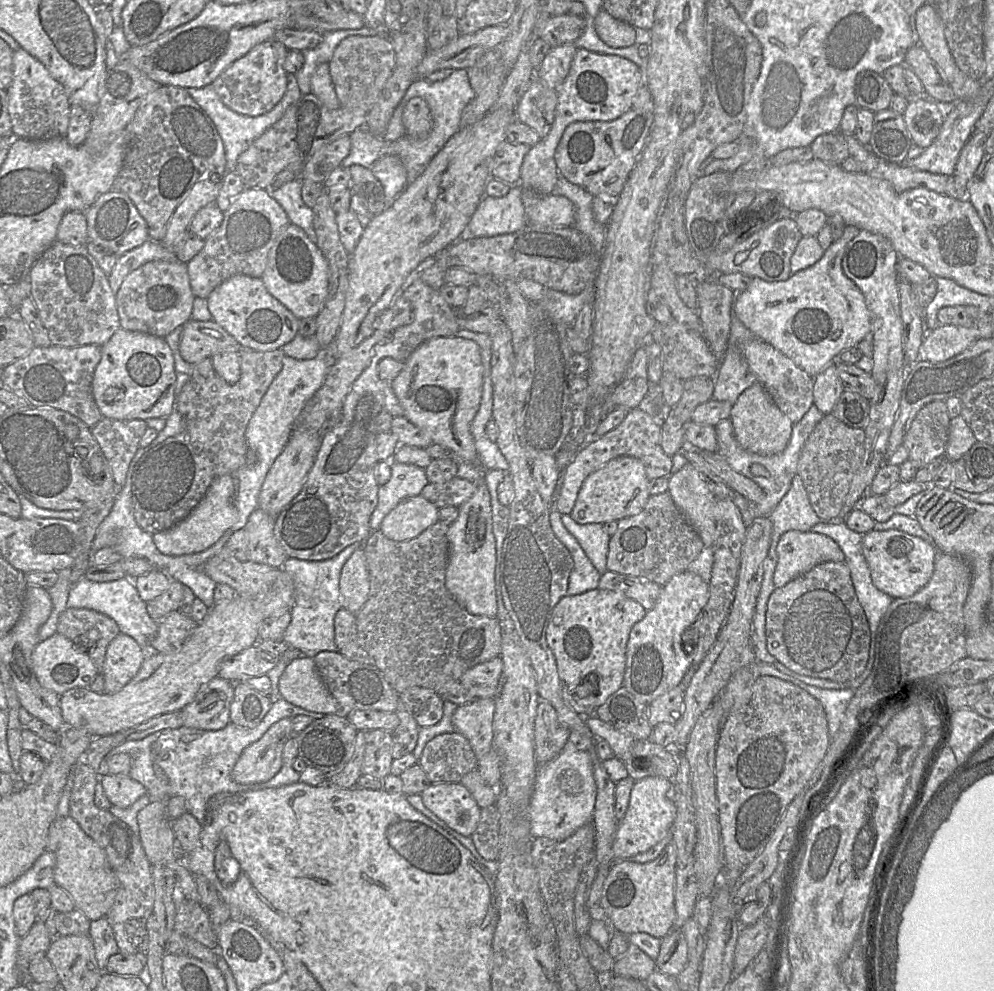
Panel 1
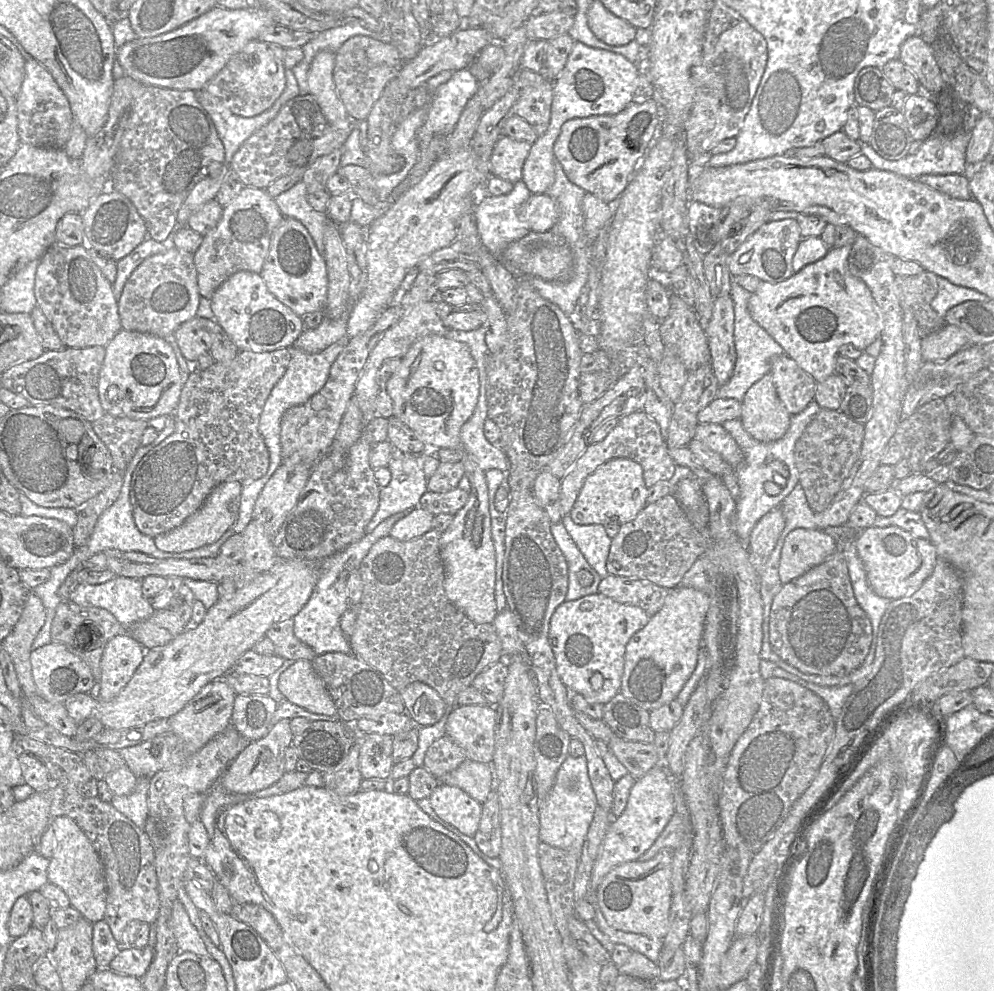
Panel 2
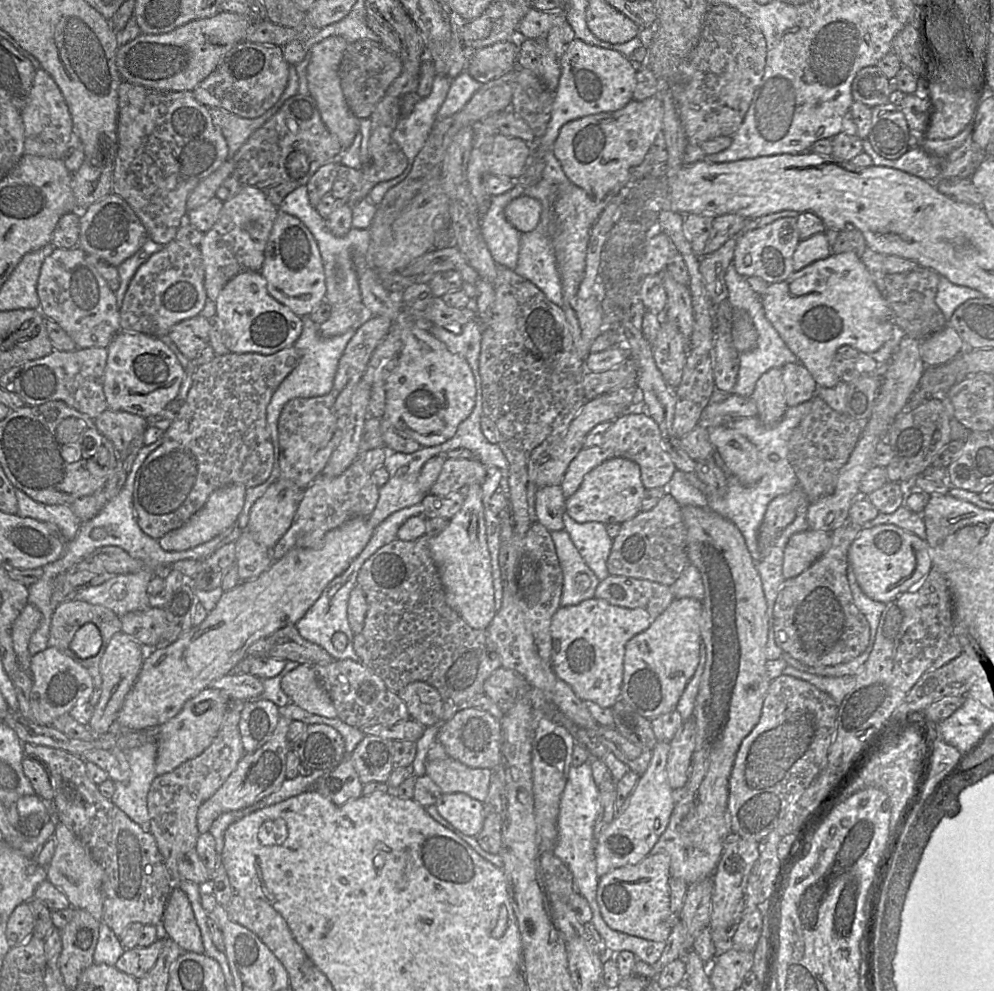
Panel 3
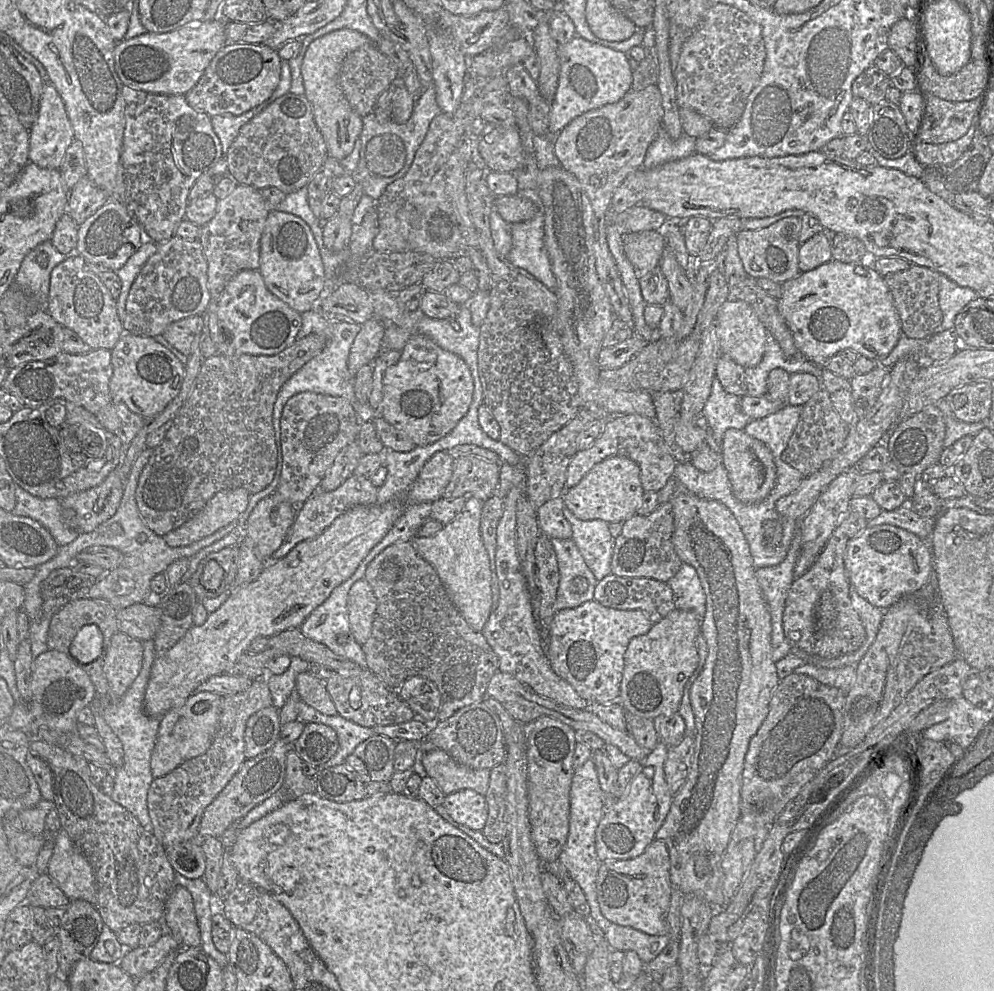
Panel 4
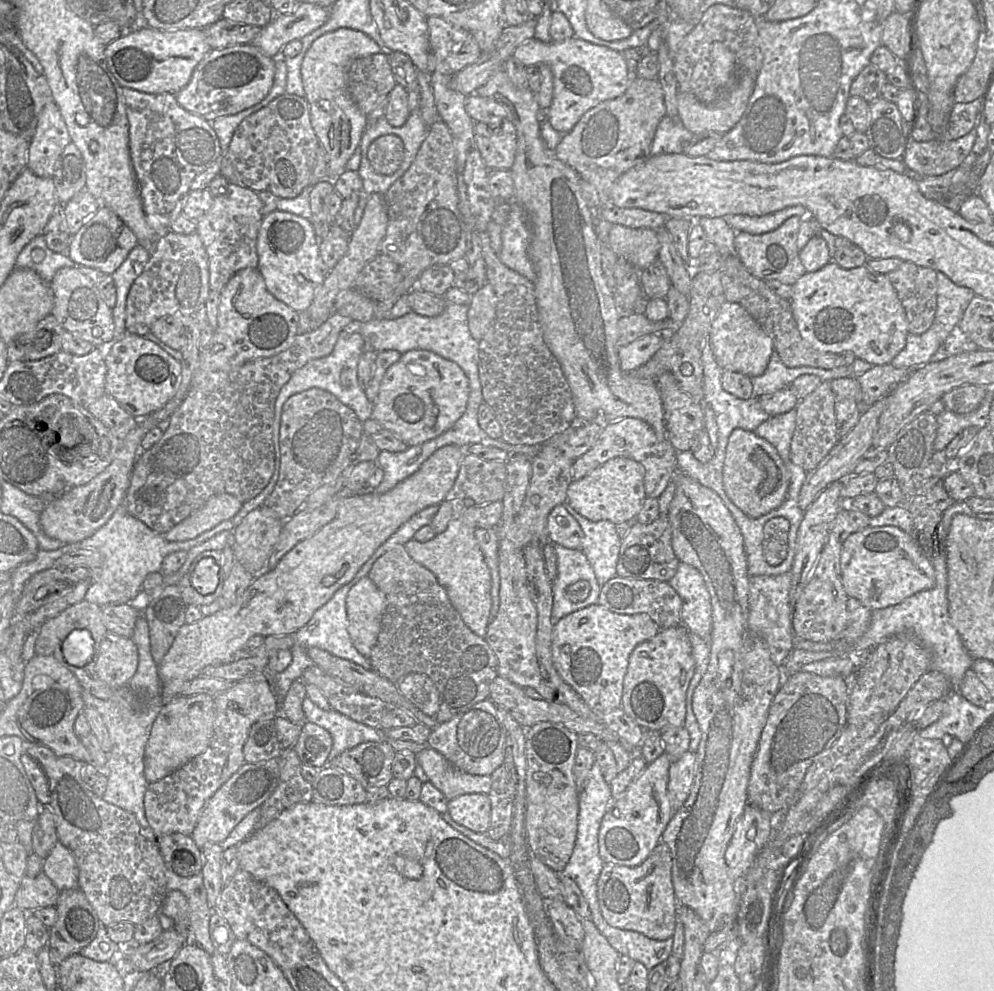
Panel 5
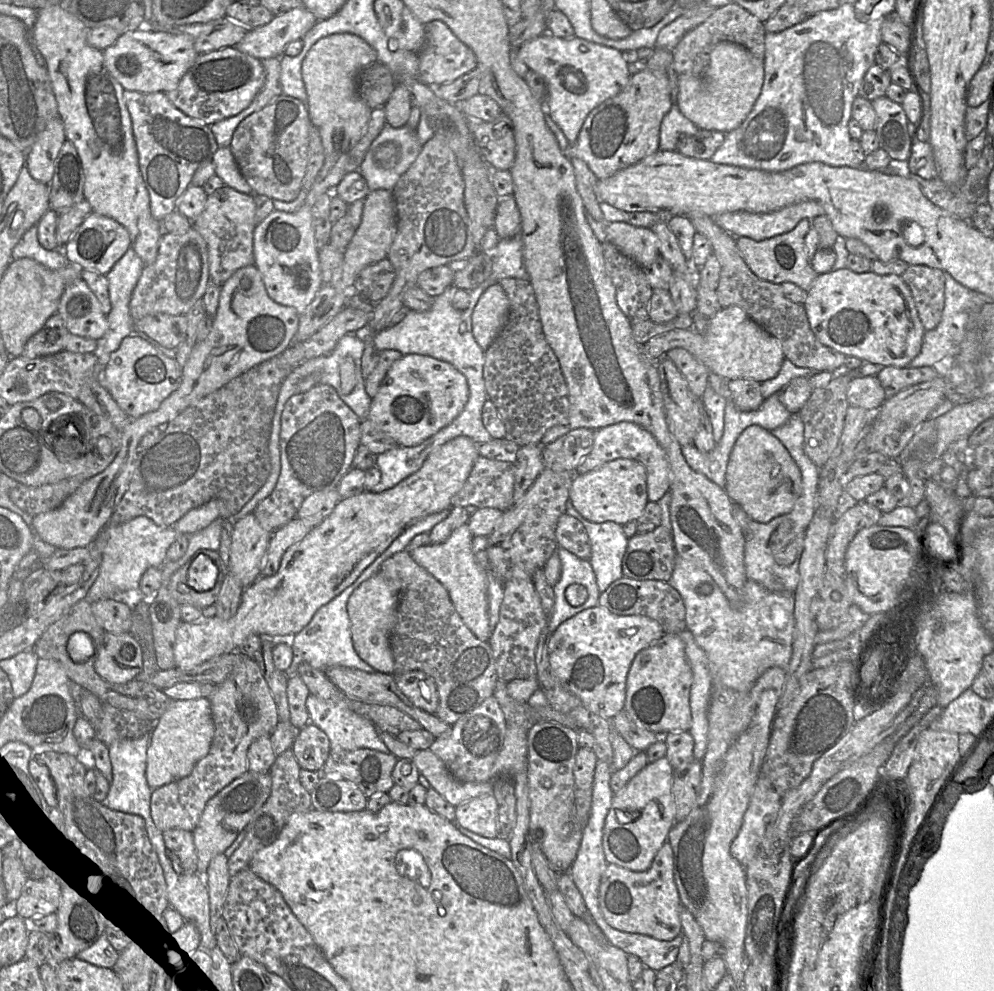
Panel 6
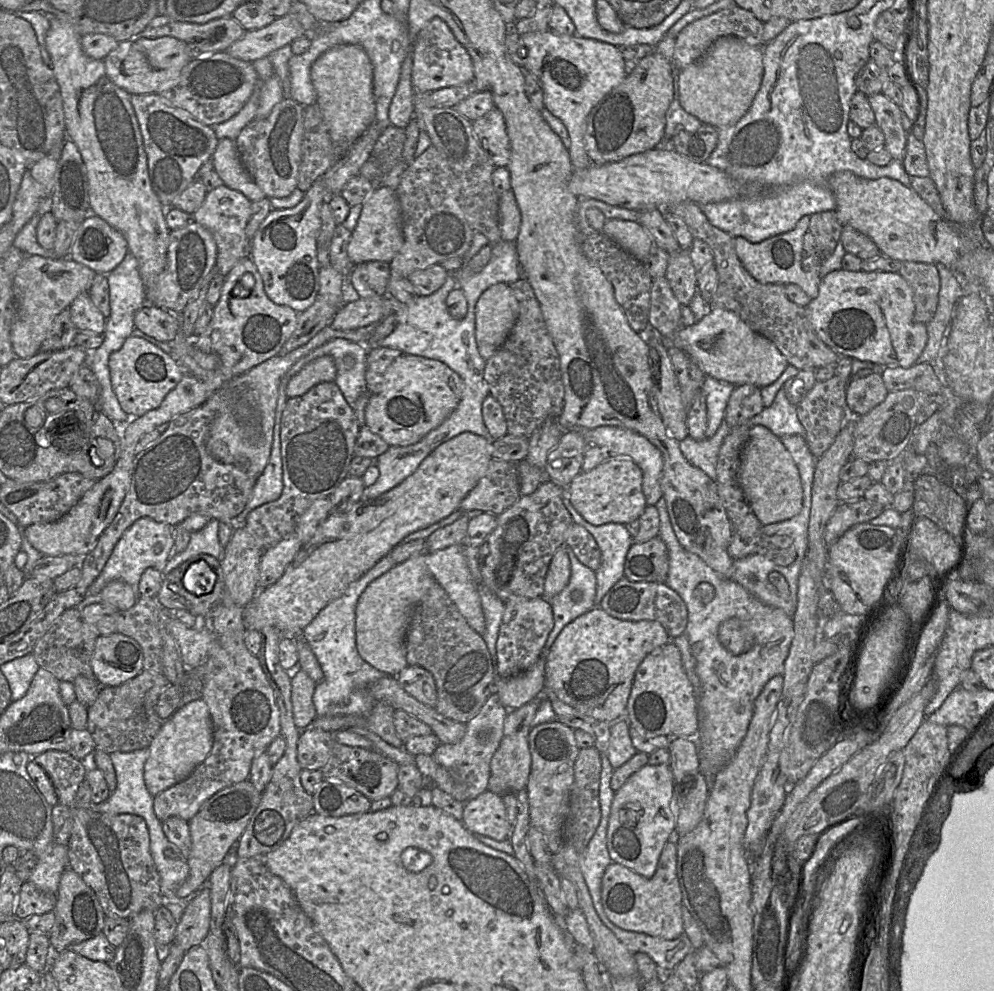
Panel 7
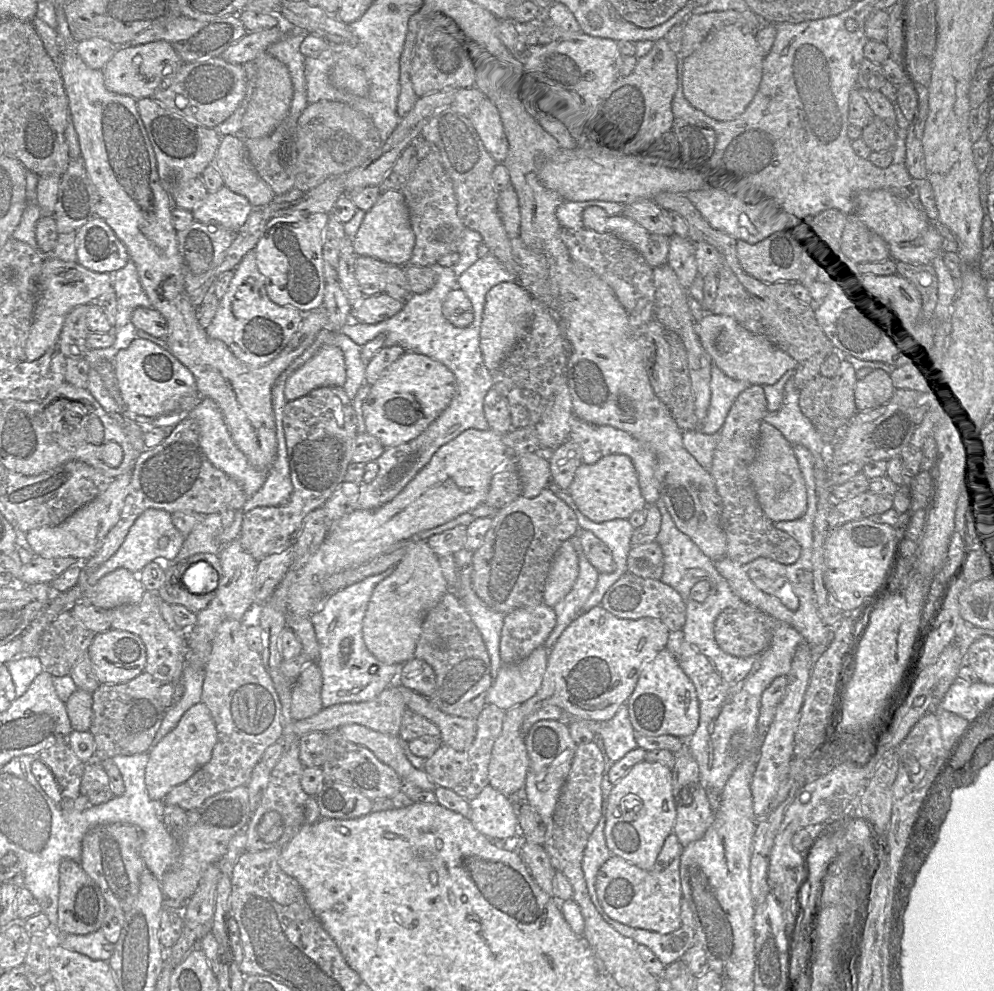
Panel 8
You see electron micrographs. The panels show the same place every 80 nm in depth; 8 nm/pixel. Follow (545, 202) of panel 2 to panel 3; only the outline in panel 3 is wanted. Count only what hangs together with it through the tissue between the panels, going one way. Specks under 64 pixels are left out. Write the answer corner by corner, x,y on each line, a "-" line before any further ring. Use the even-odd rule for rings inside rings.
526,195
513,199
504,210
507,221
521,233
530,232
536,228
541,212
540,201

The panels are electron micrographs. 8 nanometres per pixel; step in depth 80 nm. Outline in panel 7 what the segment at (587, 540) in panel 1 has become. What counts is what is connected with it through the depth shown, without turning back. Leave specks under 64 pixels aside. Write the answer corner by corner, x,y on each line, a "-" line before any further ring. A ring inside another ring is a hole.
569,486
564,488
563,504
573,521
592,534
601,551
601,563
595,571
596,595
594,602
595,606
599,606
604,595
624,577
625,558
633,543
633,537
624,524
606,523
595,526
587,522
571,503

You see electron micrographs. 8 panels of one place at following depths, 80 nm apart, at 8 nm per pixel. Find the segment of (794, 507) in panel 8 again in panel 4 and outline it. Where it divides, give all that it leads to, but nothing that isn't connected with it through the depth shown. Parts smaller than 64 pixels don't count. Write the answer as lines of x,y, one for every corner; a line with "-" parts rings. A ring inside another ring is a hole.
729,428
723,435
721,449
722,464
727,471
733,495
747,504
758,503
766,498
776,481
774,457
768,446
742,429

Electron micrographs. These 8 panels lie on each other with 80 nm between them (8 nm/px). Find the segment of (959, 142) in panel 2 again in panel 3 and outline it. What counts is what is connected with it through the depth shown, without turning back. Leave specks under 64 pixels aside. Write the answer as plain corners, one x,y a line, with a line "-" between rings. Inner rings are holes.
868,139
863,140
863,152
872,158
875,166
898,169
932,183
939,180
942,160
944,159
933,156
923,146
918,146
910,148
896,160
889,160
875,151

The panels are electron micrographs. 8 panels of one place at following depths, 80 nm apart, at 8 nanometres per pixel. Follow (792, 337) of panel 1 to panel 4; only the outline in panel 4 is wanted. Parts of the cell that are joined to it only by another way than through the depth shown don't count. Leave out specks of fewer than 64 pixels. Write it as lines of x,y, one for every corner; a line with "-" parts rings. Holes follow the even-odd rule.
869,256
866,260
852,263
831,259
812,270
800,272
795,278
780,284
782,294
777,299
778,310
792,333
799,353
822,368
821,386
830,394
841,389
851,390
850,380
825,368
825,363
831,356
848,348
879,363
879,360
893,350
902,335
900,317
894,306
890,289
884,277
873,268

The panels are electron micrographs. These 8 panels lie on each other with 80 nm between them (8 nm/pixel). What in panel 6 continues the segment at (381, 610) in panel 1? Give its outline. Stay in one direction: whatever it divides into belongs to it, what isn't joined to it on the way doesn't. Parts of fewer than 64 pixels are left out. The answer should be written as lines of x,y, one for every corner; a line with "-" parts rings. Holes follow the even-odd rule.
407,550
400,551
387,558
381,564
377,574
388,581
400,582
397,622
389,638
394,658
395,675
418,670
431,676
439,695
435,714
443,722
453,725
464,714
476,708
494,693
498,677
489,642
478,639
470,631
457,613
446,588
426,569
418,565

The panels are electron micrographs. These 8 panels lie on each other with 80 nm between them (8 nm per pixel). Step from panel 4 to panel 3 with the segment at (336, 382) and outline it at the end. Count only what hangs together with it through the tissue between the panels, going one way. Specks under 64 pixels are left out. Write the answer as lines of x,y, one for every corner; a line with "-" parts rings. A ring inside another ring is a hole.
310,315
301,317
303,320
303,328
300,337
294,346
300,355
297,366
289,373
289,375
281,382
276,389
267,406
266,421
270,432
271,441
274,448
274,464
269,478
261,485
246,488
245,501
243,509
238,518
238,526
241,530
246,530
249,515
252,506
258,498
260,498
267,488
280,478
280,444
278,433
278,421
285,405
295,398
311,398
328,394
334,383
335,374
338,363
349,341
355,335
357,329
351,328
346,333
334,337
323,337
320,333
320,324
315,323

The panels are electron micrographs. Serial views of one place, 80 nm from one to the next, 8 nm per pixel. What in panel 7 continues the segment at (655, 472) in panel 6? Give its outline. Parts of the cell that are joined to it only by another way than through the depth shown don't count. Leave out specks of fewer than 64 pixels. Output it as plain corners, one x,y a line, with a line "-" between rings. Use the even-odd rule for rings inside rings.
599,426
593,429
581,429
581,432
585,441
585,452
581,471
592,470
603,461
615,457
630,458
642,471
642,490
647,505
656,505
657,501
662,497
660,478
663,469
663,456
656,446
643,435
623,427

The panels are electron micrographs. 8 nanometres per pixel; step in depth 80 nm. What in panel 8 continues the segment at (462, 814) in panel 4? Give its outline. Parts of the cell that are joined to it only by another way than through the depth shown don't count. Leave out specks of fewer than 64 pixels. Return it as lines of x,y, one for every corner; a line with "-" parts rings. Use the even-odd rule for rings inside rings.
488,785
470,801
470,820
489,839
515,840
519,833
518,807
511,798

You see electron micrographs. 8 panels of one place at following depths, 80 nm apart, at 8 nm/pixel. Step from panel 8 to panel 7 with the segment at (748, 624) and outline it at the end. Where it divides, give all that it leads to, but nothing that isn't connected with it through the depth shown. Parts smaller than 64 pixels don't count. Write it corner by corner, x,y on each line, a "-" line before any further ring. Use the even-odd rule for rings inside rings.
732,617
723,621
718,628
718,639
733,655
748,652
754,645
754,635
743,620

